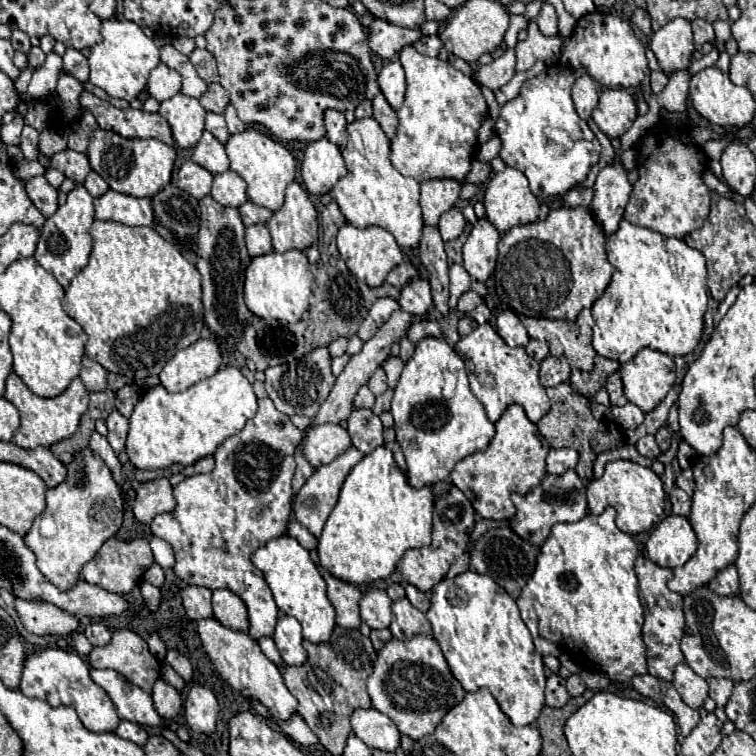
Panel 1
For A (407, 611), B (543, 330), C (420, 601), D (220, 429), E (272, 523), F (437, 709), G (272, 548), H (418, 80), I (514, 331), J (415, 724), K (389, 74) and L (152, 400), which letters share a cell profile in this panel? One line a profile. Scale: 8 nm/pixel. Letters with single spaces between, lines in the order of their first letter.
A
B
C
D L
E
F J
G
H
I
K

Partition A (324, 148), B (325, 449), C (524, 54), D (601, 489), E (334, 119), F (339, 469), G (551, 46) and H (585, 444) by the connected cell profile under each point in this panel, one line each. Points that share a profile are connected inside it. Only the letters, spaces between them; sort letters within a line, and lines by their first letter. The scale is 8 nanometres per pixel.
A
B
C G
D
E
F
H

